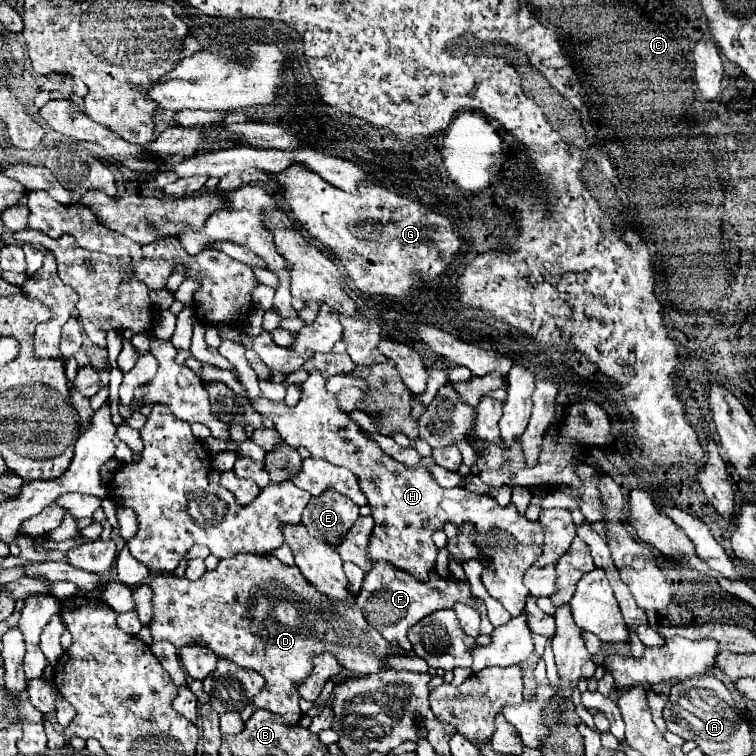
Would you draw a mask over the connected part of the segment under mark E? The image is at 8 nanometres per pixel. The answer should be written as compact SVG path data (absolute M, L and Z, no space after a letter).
M327 489L319 497L311 497L301 515L301 523L313 537L325 539L329 545L339 545L357 517L359 507L351 499L335 489Z

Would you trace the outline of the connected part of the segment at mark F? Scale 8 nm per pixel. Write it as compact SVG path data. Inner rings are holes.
M373 563L371 571L365 575L363 587L355 603L361 607L369 625L373 625L387 641L395 641L405 651L411 651L411 643L407 639L407 629L413 627L423 617L439 611L439 609L453 609L455 603L465 603L475 609L473 599L475 595L469 589L467 581L457 581L453 575L441 577L437 571L429 575L427 583L421 583L417 577L397 571L389 567L389 563Z

